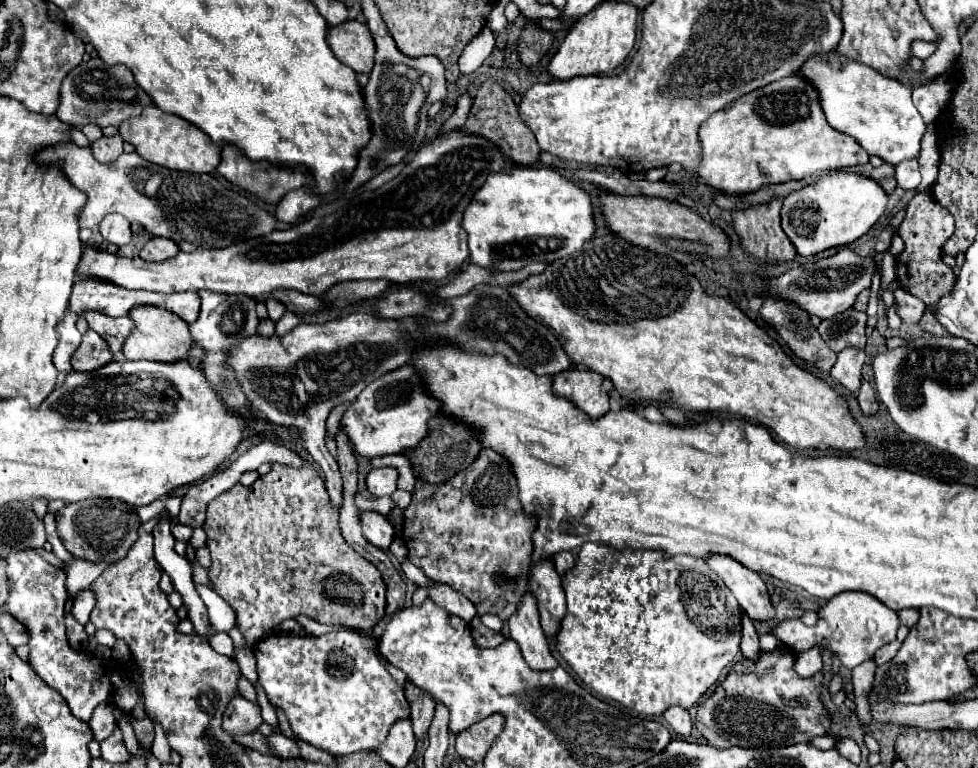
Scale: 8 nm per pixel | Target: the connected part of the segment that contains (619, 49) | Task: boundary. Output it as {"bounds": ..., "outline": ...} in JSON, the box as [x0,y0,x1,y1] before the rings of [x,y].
{"bounds":[548,1,638,81],"outline":[[[604,1],[570,27],[556,55],[548,63],[548,73],[562,81],[578,75],[608,75],[610,71],[620,67],[628,53],[634,49],[636,17],[638,11],[634,5]]]}

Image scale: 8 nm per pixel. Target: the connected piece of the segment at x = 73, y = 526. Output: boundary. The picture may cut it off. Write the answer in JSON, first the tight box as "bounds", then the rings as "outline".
{"bounds":[58,499,138,563],"outline":[[[86,499],[58,511],[58,535],[62,545],[72,557],[92,563],[118,563],[124,559],[138,539],[138,527],[138,513],[128,503],[118,503],[118,499]]]}

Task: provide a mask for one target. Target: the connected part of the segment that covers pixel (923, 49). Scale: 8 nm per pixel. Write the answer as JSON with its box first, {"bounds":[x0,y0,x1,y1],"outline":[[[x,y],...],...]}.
{"bounds":[912,41,934,59],"outline":[[[914,41],[912,43],[912,55],[918,57],[918,59],[928,59],[928,55],[934,53],[934,47],[930,43],[924,43],[924,41]]]}

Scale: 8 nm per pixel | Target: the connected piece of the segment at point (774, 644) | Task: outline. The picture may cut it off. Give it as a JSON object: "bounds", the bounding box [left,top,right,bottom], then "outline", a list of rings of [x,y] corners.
{"bounds":[760,635,784,653],"outline":[[[760,635],[760,647],[762,647],[762,651],[766,651],[766,653],[774,653],[774,651],[778,651],[782,645],[784,645],[784,643],[782,643],[780,639],[776,639],[774,635]]]}

